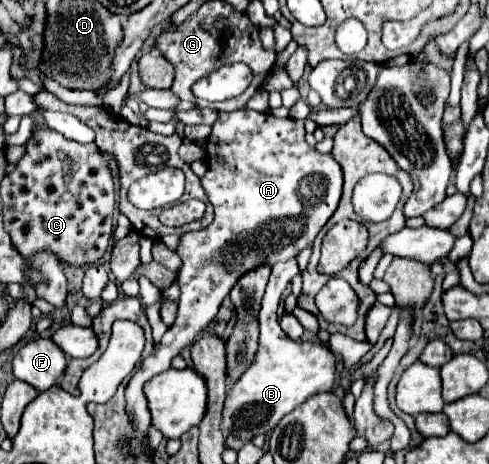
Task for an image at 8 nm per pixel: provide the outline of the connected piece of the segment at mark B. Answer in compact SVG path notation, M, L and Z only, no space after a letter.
M296 258L272 266L272 274L260 310L260 342L256 360L246 368L240 380L226 394L222 412L222 432L236 436L242 442L258 434L270 434L272 428L278 424L278 420L282 420L288 412L300 406L308 396L332 390L336 380L336 360L330 348L322 346L320 342L290 340L276 320L276 308L280 296L296 274L298 274Z

